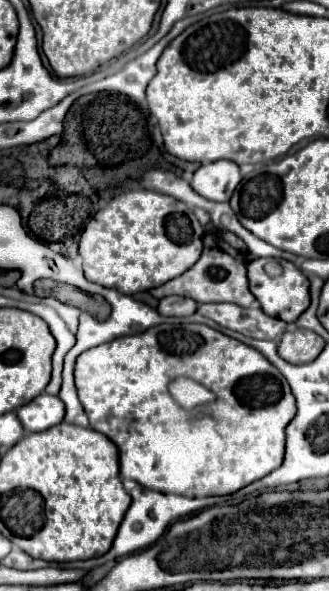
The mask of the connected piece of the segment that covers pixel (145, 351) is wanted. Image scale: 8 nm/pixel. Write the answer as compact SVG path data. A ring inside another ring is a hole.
M158 324L142 334L132 334L132 336L120 336L112 342L94 346L86 352L82 352L76 360L76 388L78 388L78 398L90 418L90 428L102 432L104 436L108 436L116 446L118 446L118 454L120 454L120 476L124 489L129 492L135 486L140 484L144 488L154 488L158 492L174 492L174 494L182 494L182 496L194 496L194 498L202 498L202 496L224 496L224 494L234 494L240 488L268 476L272 470L280 468L284 462L284 444L286 444L286 426L292 422L292 418L296 416L296 400L292 396L292 390L286 382L286 378L282 376L282 372L268 362L262 354L258 354L258 350L242 344L240 340L234 340L206 324ZM176 376L188 376L200 384L204 384L208 390L212 390L218 400L204 406L204 414L208 414L210 418L198 418L198 420L190 420L190 412L180 410L180 406L172 400L172 396L168 394L168 382Z

